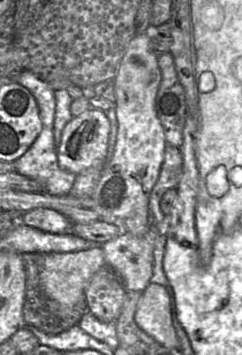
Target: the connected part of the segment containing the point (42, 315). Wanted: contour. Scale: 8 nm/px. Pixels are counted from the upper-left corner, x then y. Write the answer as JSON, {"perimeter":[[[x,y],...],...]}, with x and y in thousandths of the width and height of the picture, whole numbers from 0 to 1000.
{"perimeter":[[[194,713],[87,718],[107,794],[95,856],[99,904],[202,944],[256,938],[318,915],[347,882],[202,842],[165,803],[165,766]]]}

